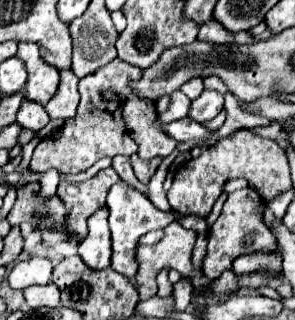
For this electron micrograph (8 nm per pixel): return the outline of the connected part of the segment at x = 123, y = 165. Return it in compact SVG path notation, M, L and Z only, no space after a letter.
M121 155L113 157L112 167L121 179L127 181L128 184L138 189L147 197L149 196L148 186L139 182L139 180L137 180L137 178L135 177L132 166L129 162L129 157Z

